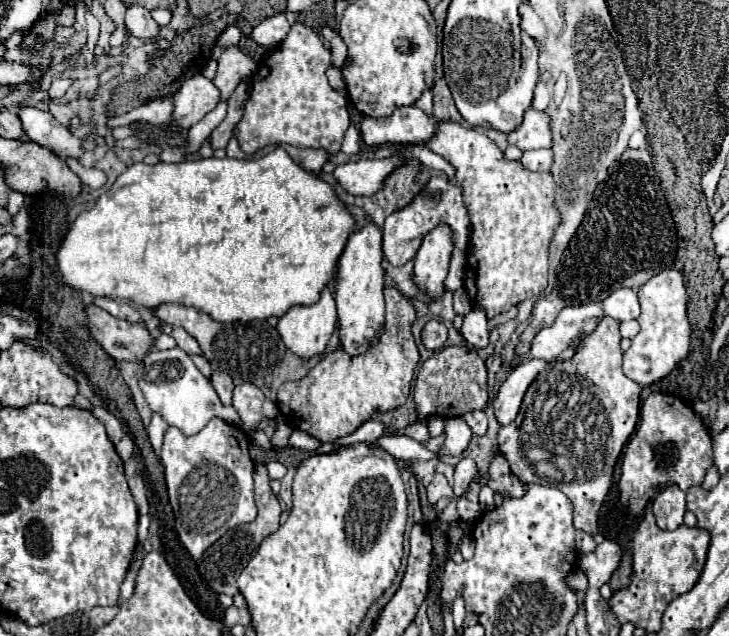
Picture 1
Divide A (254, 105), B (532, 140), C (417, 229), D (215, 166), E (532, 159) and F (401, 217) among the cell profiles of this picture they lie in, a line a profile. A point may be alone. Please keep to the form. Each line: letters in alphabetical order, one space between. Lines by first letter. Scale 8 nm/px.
A
B
C F
D
E

